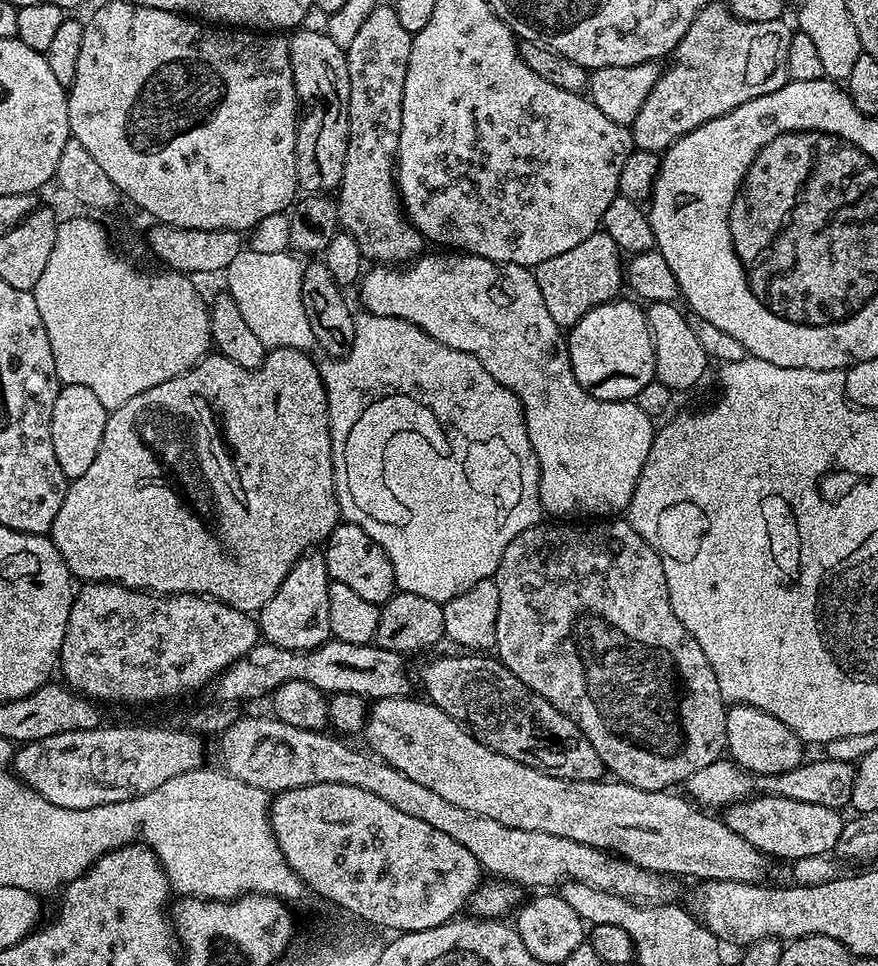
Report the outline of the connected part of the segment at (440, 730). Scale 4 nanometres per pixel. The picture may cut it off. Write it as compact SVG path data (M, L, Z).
M395 696L375 701L362 736L380 759L406 774L406 778L414 778L414 782L434 790L446 802L494 818L502 826L545 832L603 848L665 878L693 876L696 882L725 880L743 884L765 879L769 857L750 846L746 838L734 834L719 815L709 814L691 799L675 796L672 790L638 790L608 778L578 782L542 774L542 770L522 766L522 762L490 750L427 699L412 699Z

